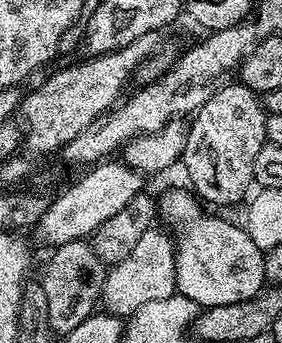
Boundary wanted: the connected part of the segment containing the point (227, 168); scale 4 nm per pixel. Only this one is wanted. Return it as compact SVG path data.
M228 84L213 91L191 118L182 158L188 172L187 184L201 202L212 205L236 205L249 196L248 188L254 185L255 159L266 144L266 110L261 98L250 87Z

